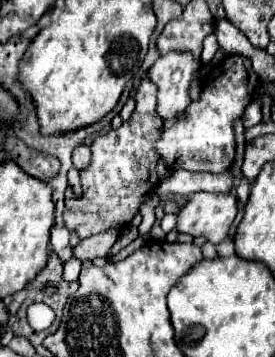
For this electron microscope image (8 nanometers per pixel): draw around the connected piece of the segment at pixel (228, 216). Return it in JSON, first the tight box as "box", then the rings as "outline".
{"box":[176,191,238,245],"outline":[[[198,191],[198,193],[190,195],[188,205],[184,209],[180,209],[176,227],[180,233],[190,233],[192,237],[206,237],[208,241],[218,245],[228,235],[228,229],[230,229],[232,221],[236,219],[236,213],[238,213],[238,199],[234,193]]]}

